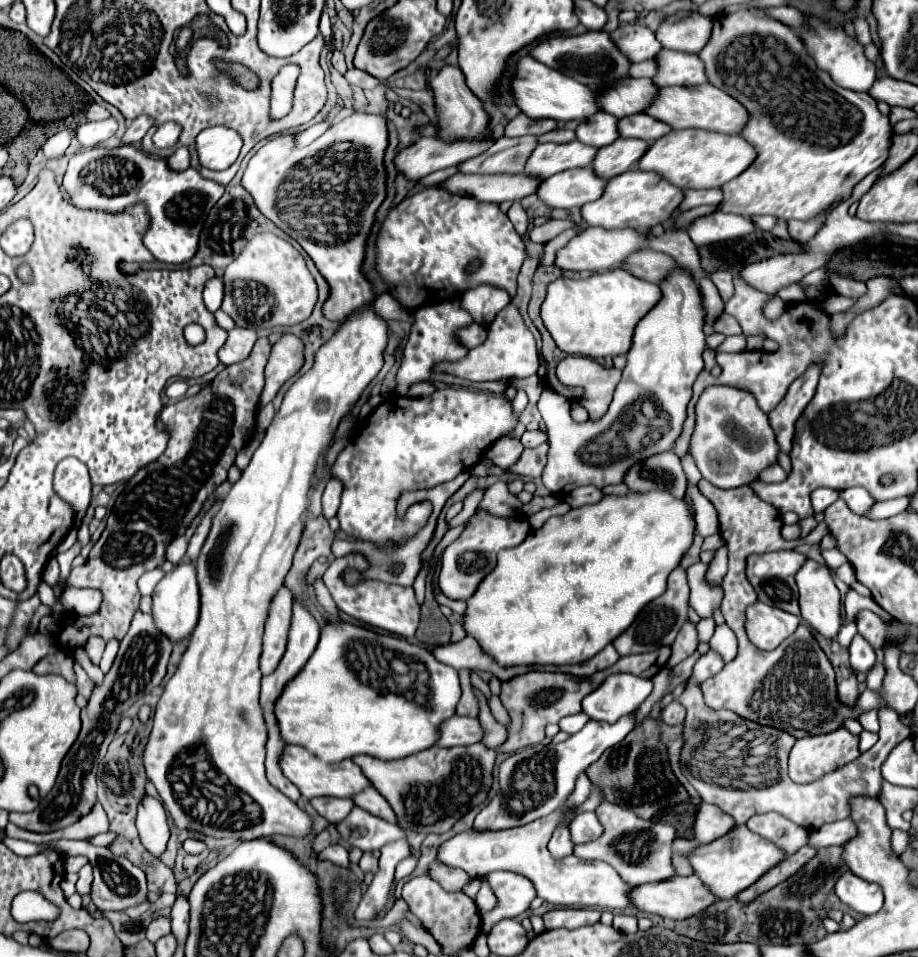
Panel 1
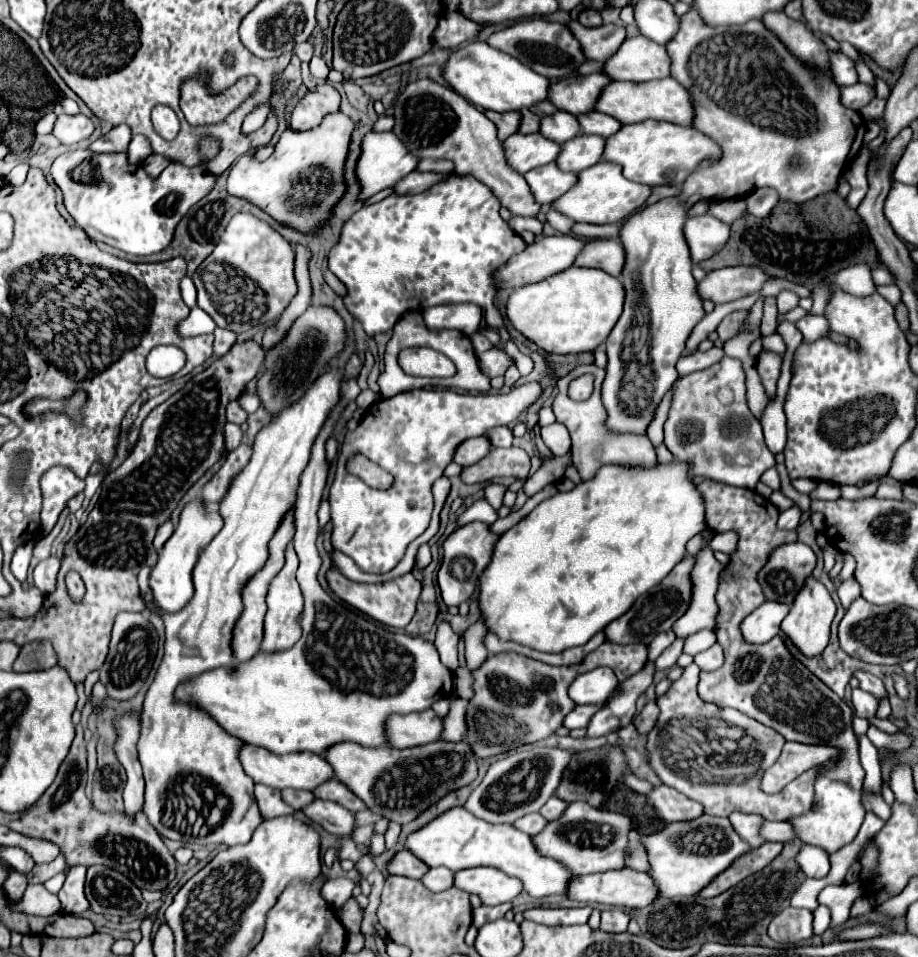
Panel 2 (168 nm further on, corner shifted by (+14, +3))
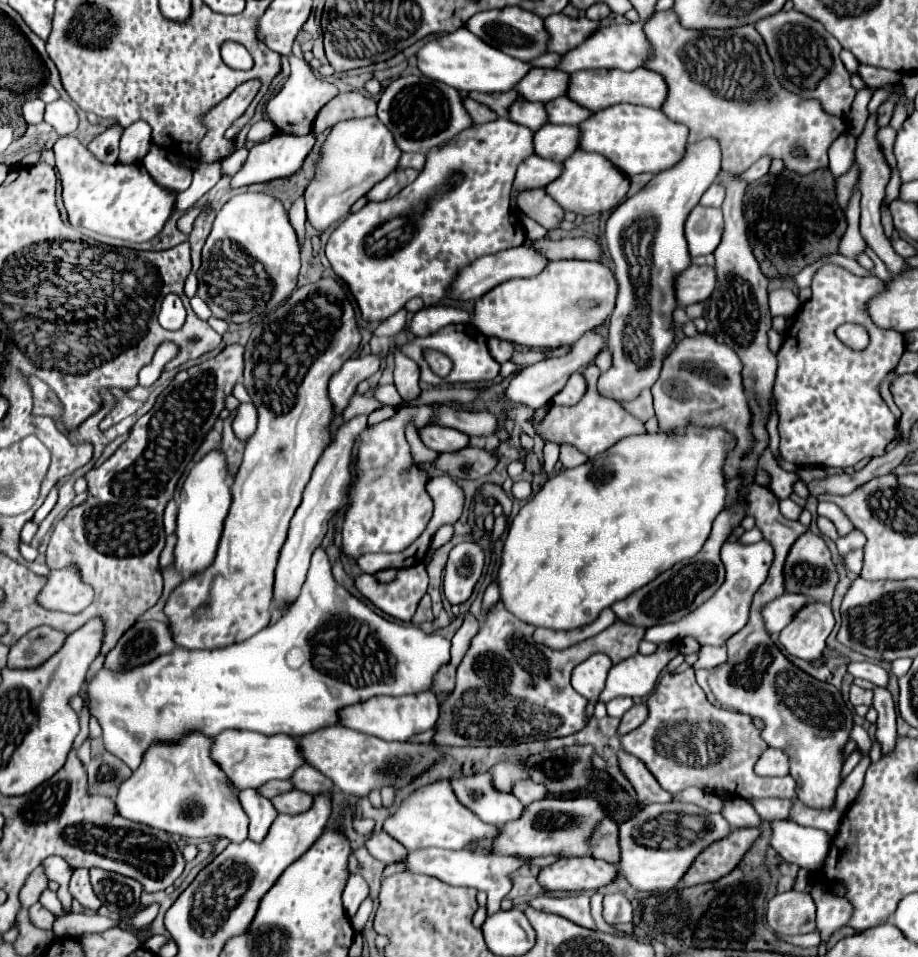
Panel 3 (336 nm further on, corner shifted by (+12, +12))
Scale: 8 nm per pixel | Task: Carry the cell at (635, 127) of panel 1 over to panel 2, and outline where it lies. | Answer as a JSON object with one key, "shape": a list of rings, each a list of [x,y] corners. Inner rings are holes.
{"shape":[[[590,111],[584,115],[578,115],[578,121],[582,125],[582,131],[588,135],[600,135],[600,137],[610,137],[612,133],[616,133],[616,129],[620,129],[620,121],[616,121],[614,117],[600,113],[600,111]]]}

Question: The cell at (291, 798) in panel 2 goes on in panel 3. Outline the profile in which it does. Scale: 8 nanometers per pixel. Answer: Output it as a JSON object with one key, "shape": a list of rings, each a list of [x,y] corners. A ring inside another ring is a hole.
{"shape":[[[270,780],[266,784],[262,784],[262,788],[256,788],[260,796],[264,798],[272,798],[272,796],[278,796],[282,792],[288,792],[292,788],[292,784],[288,780]]]}

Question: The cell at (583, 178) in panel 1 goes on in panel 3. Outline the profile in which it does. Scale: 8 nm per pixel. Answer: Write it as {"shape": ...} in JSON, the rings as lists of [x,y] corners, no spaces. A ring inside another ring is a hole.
{"shape":[[[528,156],[516,170],[514,184],[512,184],[512,208],[518,192],[522,190],[532,190],[532,188],[544,188],[548,182],[556,180],[562,172],[560,164],[554,164],[552,160],[542,160],[540,156]]]}

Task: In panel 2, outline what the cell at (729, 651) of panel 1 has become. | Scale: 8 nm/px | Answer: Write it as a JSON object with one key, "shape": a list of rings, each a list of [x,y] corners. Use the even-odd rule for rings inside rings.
{"shape":[[[714,643],[710,649],[694,655],[694,663],[702,669],[702,671],[714,671],[724,663],[724,651],[718,643]]]}

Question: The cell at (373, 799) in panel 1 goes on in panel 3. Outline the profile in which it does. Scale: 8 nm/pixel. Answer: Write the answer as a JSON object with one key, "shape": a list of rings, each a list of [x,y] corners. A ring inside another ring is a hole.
{"shape":[[[308,764],[298,768],[298,772],[294,772],[294,776],[290,776],[290,782],[296,790],[302,790],[312,796],[322,794],[322,792],[332,792],[332,782]]]}

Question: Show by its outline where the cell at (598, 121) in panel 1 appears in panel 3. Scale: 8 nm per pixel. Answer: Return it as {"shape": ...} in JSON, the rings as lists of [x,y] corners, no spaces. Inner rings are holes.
{"shape":[[[516,100],[508,108],[508,120],[522,124],[530,130],[538,130],[542,124],[548,122],[544,104],[540,102],[528,102],[528,100]]]}

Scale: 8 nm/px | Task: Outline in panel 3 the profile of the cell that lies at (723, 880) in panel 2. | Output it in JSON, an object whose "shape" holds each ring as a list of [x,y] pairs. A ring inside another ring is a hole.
{"shape":[[[736,828],[726,836],[726,840],[718,840],[718,844],[710,844],[698,860],[690,866],[690,872],[682,876],[676,888],[688,888],[704,882],[718,880],[726,876],[746,854],[750,844],[758,838],[758,828]]]}

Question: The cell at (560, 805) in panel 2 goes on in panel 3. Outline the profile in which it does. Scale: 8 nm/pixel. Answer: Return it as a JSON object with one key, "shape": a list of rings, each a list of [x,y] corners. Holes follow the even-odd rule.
{"shape":[[[518,780],[518,784],[514,784],[512,794],[522,802],[522,804],[530,804],[534,800],[542,800],[546,798],[548,790],[542,784],[534,784],[532,780]]]}

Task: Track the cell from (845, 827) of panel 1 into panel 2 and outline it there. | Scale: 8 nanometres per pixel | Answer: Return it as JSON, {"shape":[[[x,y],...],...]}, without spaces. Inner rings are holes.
{"shape":[[[766,821],[762,825],[762,835],[766,837],[766,841],[782,841],[782,843],[786,843],[790,839],[796,839],[796,829],[788,821],[782,821],[782,823]]]}

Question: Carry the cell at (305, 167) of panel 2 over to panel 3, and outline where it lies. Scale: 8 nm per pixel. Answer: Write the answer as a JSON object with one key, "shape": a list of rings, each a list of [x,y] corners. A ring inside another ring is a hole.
{"shape":[[[310,132],[310,136],[292,136],[292,134],[274,134],[268,142],[260,142],[254,144],[248,152],[248,158],[244,162],[244,166],[232,176],[230,186],[232,188],[240,188],[240,186],[248,186],[248,184],[256,184],[256,182],[270,182],[276,178],[288,178],[292,176],[296,170],[300,170],[304,158],[308,156],[310,148],[314,144],[314,134]]]}

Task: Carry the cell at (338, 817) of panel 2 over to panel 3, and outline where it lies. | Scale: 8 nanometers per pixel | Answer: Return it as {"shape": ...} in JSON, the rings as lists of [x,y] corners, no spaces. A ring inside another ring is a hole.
{"shape":[[[290,790],[290,792],[284,792],[282,796],[274,796],[270,802],[280,814],[300,814],[312,806],[312,796],[298,790]]]}

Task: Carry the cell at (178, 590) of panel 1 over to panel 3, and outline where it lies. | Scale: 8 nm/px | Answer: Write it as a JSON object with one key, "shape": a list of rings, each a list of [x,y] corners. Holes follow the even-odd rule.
{"shape":[[[218,448],[202,456],[202,460],[188,472],[188,478],[180,490],[178,528],[176,528],[178,542],[174,548],[174,566],[182,572],[184,578],[198,574],[212,564],[230,502],[232,498],[228,486],[226,454]]]}

